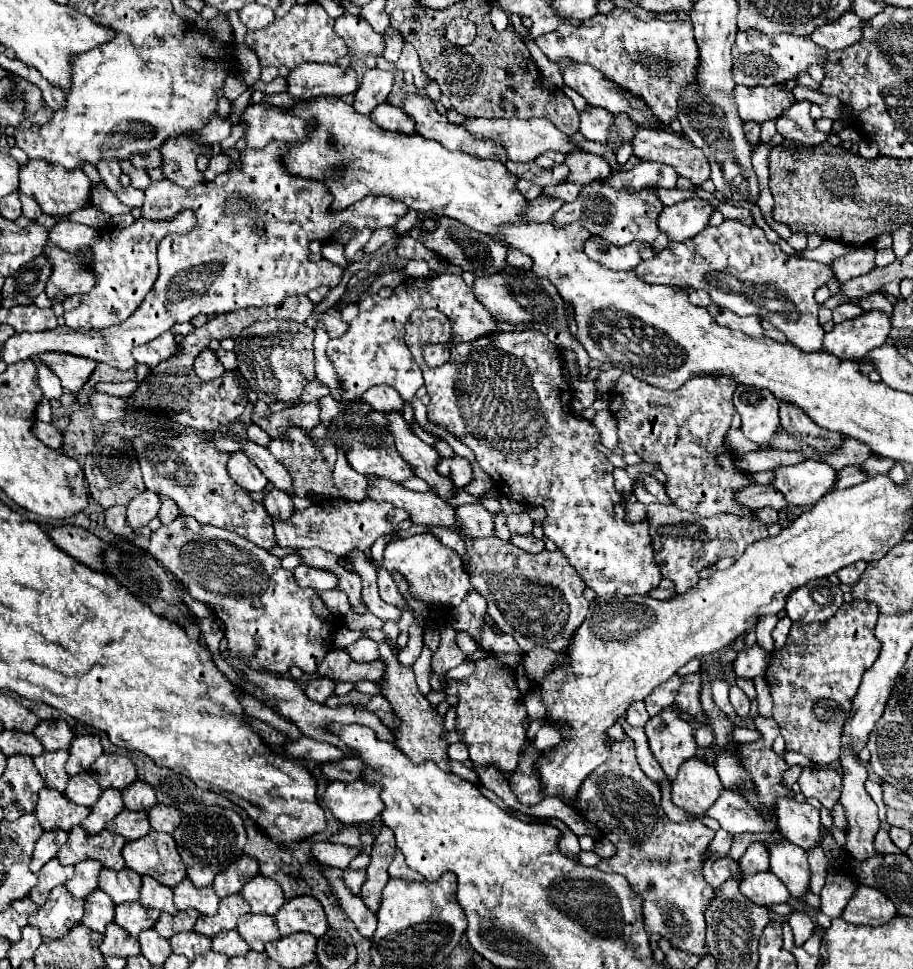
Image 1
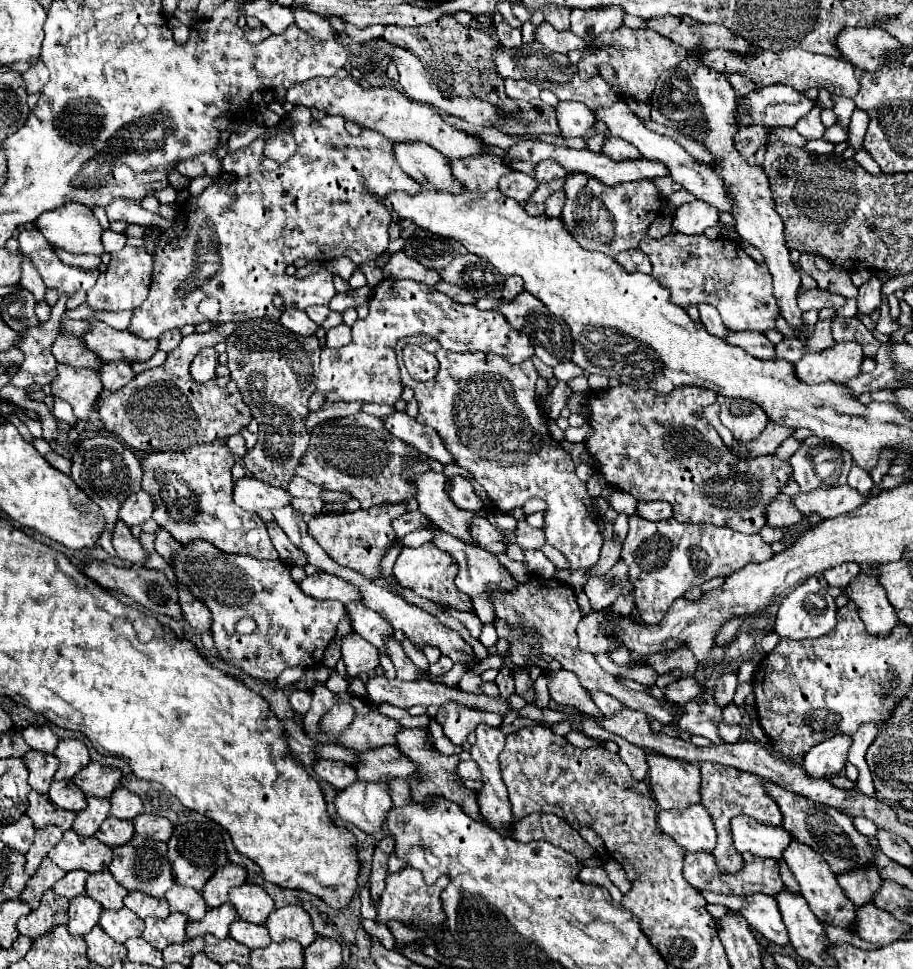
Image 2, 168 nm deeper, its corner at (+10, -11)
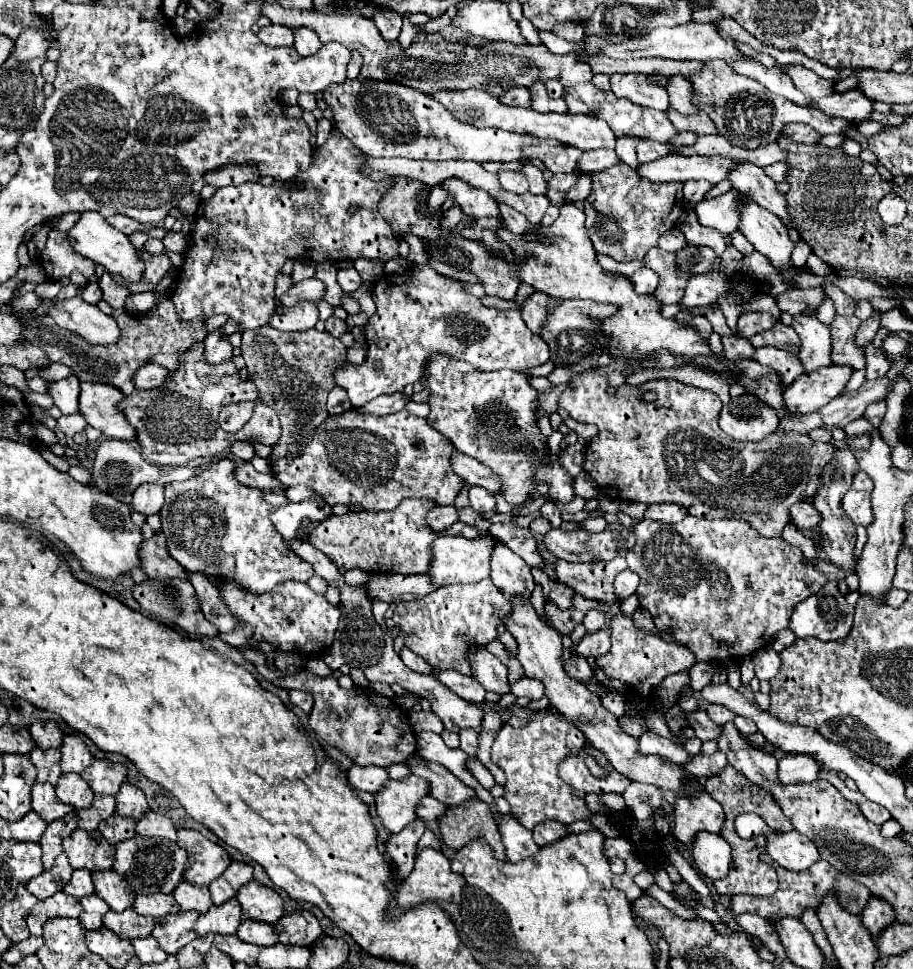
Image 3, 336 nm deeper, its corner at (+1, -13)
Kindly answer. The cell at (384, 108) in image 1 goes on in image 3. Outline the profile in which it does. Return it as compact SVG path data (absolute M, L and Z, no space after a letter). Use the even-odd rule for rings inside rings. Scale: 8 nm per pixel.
M449 178L441 182L441 188L453 196L453 204L461 208L463 214L473 218L483 216L499 216L499 206L485 190L475 190L475 186L467 186L467 182L459 182L459 178Z

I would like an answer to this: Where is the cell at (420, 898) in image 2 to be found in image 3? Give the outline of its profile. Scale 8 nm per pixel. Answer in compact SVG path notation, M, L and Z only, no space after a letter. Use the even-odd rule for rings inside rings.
M423 848L415 858L415 868L411 874L399 884L399 890L395 892L395 900L399 908L413 908L429 900L443 900L443 902L461 902L461 890L463 890L463 876L455 874L449 866L449 860L443 852L437 852L433 848Z

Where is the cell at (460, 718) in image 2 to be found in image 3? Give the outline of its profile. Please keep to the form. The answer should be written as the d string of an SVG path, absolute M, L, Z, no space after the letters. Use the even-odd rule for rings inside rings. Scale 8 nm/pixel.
M461 730L461 732L459 732L459 738L461 738L461 746L459 746L459 748L461 748L467 756L475 756L475 754L477 754L477 748L479 748L475 730Z

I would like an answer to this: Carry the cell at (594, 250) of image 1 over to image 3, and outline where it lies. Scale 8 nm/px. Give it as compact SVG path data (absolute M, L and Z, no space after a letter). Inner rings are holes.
M641 268L639 272L635 272L635 274L631 276L631 280L633 280L633 284L635 284L635 292L637 292L637 294L651 294L651 292L655 292L657 276L655 276L655 280L653 280L651 270ZM645 284L649 284L649 288L645 288Z

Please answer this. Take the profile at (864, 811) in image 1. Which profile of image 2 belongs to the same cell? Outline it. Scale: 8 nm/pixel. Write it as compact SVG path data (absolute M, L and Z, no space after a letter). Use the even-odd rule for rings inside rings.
M862 868L862 872L844 872L842 876L836 876L836 880L842 886L844 894L856 904L856 908L872 902L882 884L876 868Z

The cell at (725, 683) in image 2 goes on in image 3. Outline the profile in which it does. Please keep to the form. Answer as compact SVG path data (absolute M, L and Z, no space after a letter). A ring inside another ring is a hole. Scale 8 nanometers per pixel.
M707 704L707 714L713 722L717 724L725 724L725 722L731 722L735 718L735 714L731 714L731 710L727 710L725 706L719 706L719 704Z

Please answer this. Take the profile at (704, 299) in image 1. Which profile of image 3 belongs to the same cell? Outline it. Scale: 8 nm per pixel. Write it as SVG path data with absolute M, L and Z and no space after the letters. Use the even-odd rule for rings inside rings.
M721 336L721 342L723 342L723 354L727 358L753 358L753 352L755 348L751 346L749 340L745 338L739 338L739 336Z

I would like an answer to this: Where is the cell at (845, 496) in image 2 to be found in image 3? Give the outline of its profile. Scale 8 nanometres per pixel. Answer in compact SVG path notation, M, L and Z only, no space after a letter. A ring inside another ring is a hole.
M849 490L843 500L843 510L847 518L851 518L855 524L869 526L873 522L873 510L871 510L871 494L869 492L857 492Z

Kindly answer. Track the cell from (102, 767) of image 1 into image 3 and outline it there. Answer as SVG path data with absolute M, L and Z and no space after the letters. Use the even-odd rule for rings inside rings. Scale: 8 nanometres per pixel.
M95 760L91 768L87 768L83 774L83 780L91 786L95 794L109 794L115 796L121 788L121 784L127 778L127 766L115 764L111 760Z

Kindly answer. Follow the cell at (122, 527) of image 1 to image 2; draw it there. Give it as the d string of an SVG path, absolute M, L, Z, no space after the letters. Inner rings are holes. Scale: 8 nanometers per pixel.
M118 520L116 526L114 526L112 544L114 544L114 548L116 548L116 552L118 552L118 556L120 556L122 560L126 560L126 562L130 562L130 564L136 564L136 566L144 566L148 554L146 554L146 550L140 546L138 538L134 538L134 536L130 534L130 528L128 528L122 520Z

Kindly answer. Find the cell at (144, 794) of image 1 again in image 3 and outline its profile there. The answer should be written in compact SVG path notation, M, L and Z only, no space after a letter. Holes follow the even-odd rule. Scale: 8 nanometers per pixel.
M125 782L121 786L121 790L119 790L119 794L115 798L117 798L117 810L115 812L119 816L127 816L127 818L139 820L149 810L145 794L137 786L133 786L129 782Z

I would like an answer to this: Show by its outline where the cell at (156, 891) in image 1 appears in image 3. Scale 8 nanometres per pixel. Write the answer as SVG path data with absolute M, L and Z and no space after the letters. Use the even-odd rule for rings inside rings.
M155 894L155 896L137 896L133 910L141 916L167 916L179 912L179 904L171 894Z

